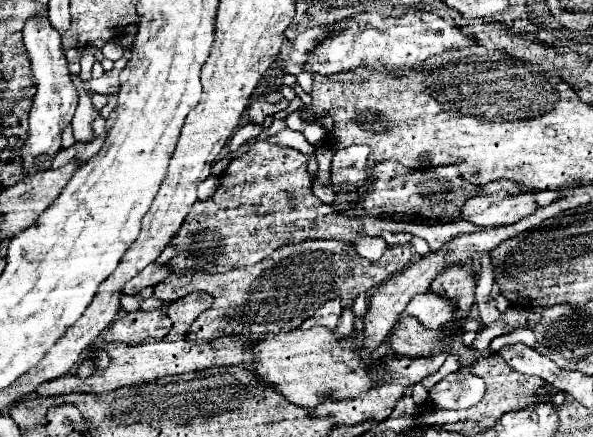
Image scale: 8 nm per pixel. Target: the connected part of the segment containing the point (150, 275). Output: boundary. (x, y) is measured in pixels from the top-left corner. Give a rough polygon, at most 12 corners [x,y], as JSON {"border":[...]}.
{"border":[[148,265],[126,287],[124,295],[136,295],[144,287],[156,287],[170,275],[168,267]]}

